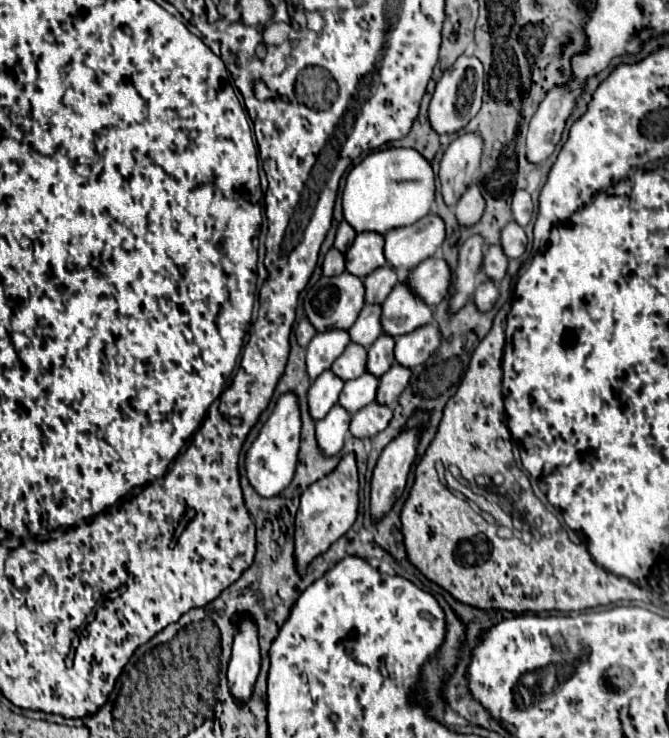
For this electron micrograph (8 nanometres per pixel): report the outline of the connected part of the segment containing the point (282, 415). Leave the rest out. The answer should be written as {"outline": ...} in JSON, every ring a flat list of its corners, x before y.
{"outline":[[287,392,279,398,273,414,269,420,263,424,259,436,251,444,245,456,245,470,247,470,247,480,255,488,255,492,263,498,273,498,281,494,289,486,295,474,295,464,297,464,297,452,299,452,299,432,301,432,301,418,299,418,299,404,297,396]]}

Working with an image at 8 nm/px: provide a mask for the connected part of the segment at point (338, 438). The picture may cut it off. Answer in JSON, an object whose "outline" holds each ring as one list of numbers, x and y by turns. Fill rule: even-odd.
{"outline":[[337,404,321,422,315,424,317,446,325,456,339,454,339,450,343,448,343,440,349,430,349,418,351,414]]}

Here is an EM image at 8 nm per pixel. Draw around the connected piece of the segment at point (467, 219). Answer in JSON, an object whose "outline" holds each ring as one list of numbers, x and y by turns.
{"outline":[[471,184,469,190,461,196,461,200,455,206,455,218,457,218,459,226,463,226,463,228,475,226,483,214,483,208,485,208,485,200,483,200,481,192,475,184]]}

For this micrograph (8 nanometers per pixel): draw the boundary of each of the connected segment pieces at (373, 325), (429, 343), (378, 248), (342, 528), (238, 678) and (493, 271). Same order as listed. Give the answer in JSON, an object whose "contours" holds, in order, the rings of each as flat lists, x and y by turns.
{"contours":[[[365,304,357,322,349,328,349,338,355,344,369,348,381,336,381,306]],[[435,326,417,328,411,334,395,338,395,360,405,368,415,368,425,362,439,346,439,332]],[[365,232,359,234,353,242,353,246,345,254,345,268,353,276,365,278,373,270,385,266,385,256,383,256,383,236]],[[347,454,341,458,339,466,327,474,325,478,311,484,301,494,301,506,295,518,295,566,297,574,305,576,311,562,329,550,329,546,341,538,357,518,359,504,359,478,355,466,355,454]],[[243,618,239,622,239,634,233,642,233,656,229,662,229,688,231,694,245,702,251,696,253,684,259,674,261,654,259,654,259,642,257,642,257,626,253,620]],[[495,244,495,246,489,246,483,254,483,276,491,282,501,282,503,276,505,276,505,270,507,270,507,256,503,254,501,246]]]}

